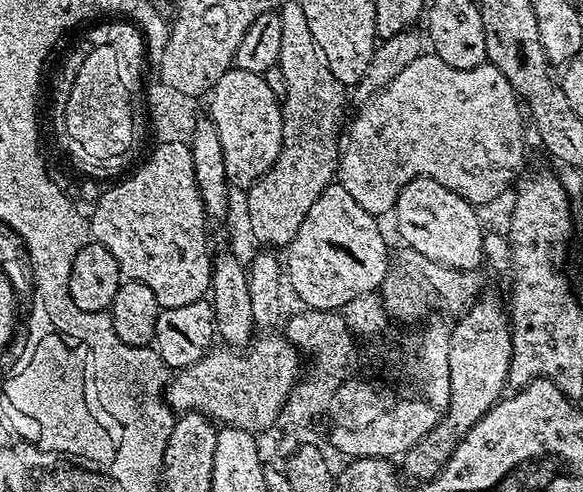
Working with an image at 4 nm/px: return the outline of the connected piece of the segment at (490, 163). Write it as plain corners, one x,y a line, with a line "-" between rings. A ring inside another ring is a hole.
423,52
392,84
378,91
368,102
361,103
358,115
348,126
348,141
340,154
337,181
352,195
352,200
375,216
389,215
396,200
413,178
431,178
444,188
452,188
475,207
503,197
515,185
526,158
526,134
522,131
524,110
512,84
495,66
483,64
461,70
444,64
433,52

